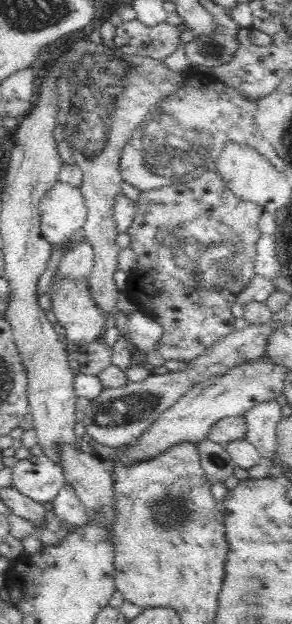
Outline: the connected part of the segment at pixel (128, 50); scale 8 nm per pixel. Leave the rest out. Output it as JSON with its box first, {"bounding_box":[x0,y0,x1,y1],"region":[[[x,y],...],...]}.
{"bounding_box":[110,19,181,61],"region":[[[135,19],[116,26],[116,34],[110,44],[125,54],[139,54],[164,61],[181,44],[181,33],[177,26],[166,20],[157,26],[147,26]]]}

